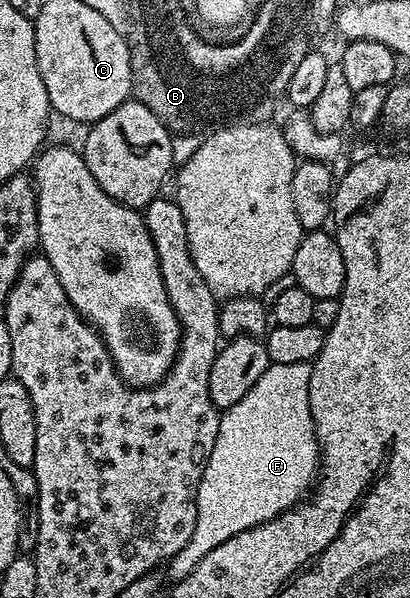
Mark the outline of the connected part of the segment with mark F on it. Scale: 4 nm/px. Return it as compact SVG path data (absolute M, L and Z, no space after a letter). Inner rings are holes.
M309 363L269 364L262 379L238 399L235 407L221 412L218 439L214 439L214 451L210 451L196 496L194 535L166 565L173 582L190 575L218 543L226 543L226 539L282 515L309 496L320 468L320 444L316 442L316 428L308 406L309 372Z

